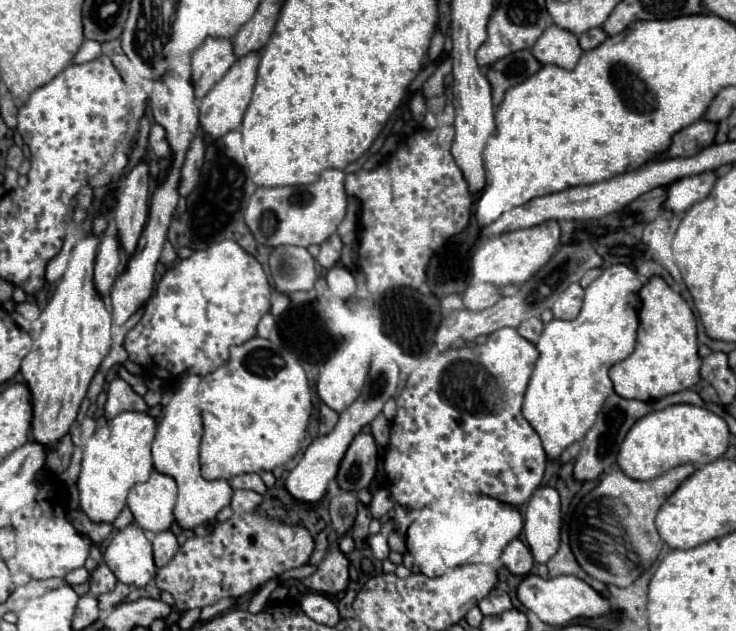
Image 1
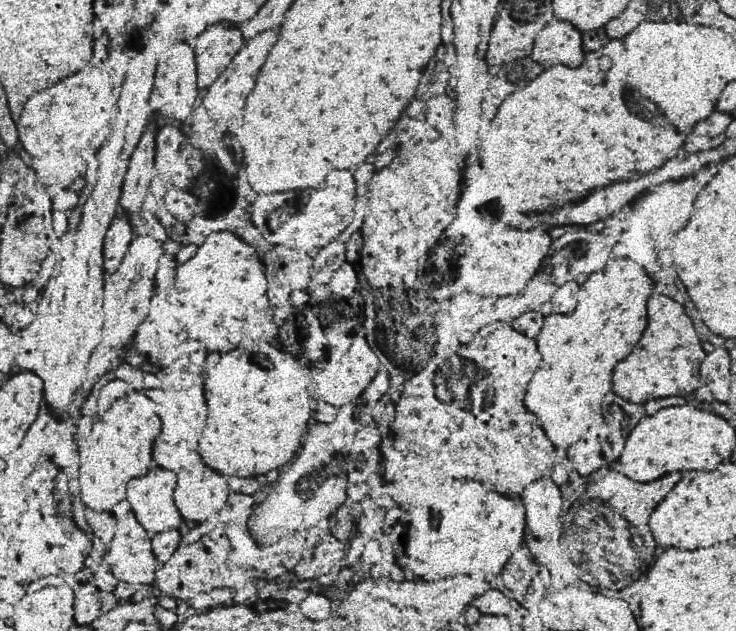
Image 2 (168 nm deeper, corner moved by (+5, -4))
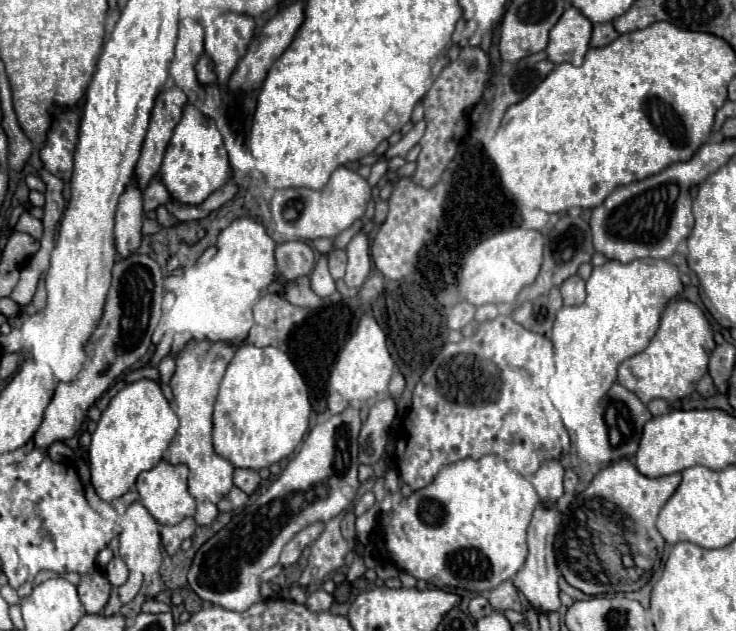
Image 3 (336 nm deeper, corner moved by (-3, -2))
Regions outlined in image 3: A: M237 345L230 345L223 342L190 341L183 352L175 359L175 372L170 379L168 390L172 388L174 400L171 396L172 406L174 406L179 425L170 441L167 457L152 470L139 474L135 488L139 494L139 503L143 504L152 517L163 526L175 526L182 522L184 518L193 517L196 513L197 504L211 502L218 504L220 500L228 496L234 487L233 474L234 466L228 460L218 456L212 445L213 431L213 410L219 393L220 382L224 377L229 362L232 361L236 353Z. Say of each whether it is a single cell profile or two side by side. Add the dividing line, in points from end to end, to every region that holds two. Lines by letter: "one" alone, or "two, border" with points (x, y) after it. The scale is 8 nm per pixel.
A: two, border (166, 457), (171, 463), (182, 463), (187, 468), (187, 491), (197, 503)

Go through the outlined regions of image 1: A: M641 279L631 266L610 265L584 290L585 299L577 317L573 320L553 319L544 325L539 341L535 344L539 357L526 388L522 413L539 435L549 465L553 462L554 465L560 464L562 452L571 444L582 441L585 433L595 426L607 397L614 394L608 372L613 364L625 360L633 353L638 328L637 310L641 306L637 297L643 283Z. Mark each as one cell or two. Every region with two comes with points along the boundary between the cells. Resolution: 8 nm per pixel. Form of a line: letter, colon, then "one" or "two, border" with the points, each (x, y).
A: one

